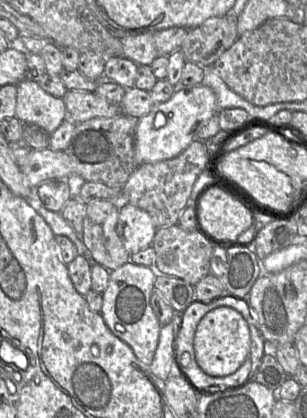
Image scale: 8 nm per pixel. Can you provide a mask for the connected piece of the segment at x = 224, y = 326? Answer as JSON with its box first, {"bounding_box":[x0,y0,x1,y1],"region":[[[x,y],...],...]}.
{"bounding_box":[194,306,250,377],"region":[[[227,306],[217,307],[204,315],[194,335],[195,360],[201,370],[212,377],[222,377],[237,371],[250,355],[250,329],[244,317]]]}

